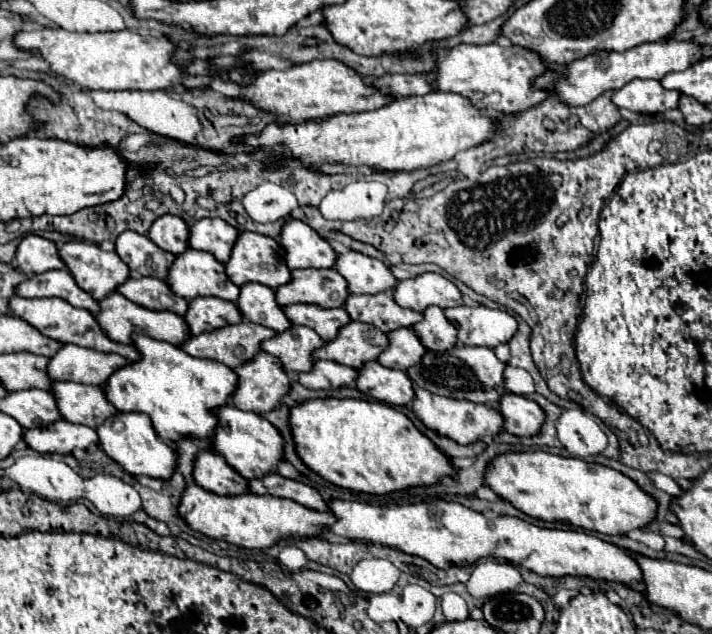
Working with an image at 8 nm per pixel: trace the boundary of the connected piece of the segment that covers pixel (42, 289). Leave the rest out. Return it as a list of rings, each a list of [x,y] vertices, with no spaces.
[[[47,270],[43,274],[33,276],[31,280],[23,282],[15,290],[17,296],[23,298],[45,298],[45,296],[57,296],[67,300],[71,306],[85,308],[95,314],[99,310],[99,302],[91,298],[83,288],[77,286],[75,278],[71,278],[69,270]]]

